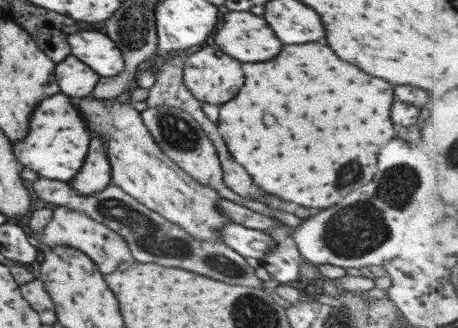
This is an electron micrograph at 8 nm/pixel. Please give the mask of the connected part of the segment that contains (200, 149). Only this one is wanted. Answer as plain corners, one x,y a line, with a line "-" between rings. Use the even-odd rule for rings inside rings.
160,105
159,107
146,108
146,110
141,112
141,116
151,137
158,145
158,148
160,148
172,162
176,163
178,168
182,168
190,178
194,178
196,182
210,189
215,189
222,198
228,199
228,201
232,201
233,203
238,203
238,205
242,205
266,217
274,217
293,230
296,230
296,228
302,224
302,220
295,216
295,214
290,214
286,211
272,210
263,202
244,199
236,195
223,181
223,171
220,169
220,161
218,161
218,155
216,155
214,145
210,143
210,139
206,137
206,133
200,129
200,124
190,114
177,107

